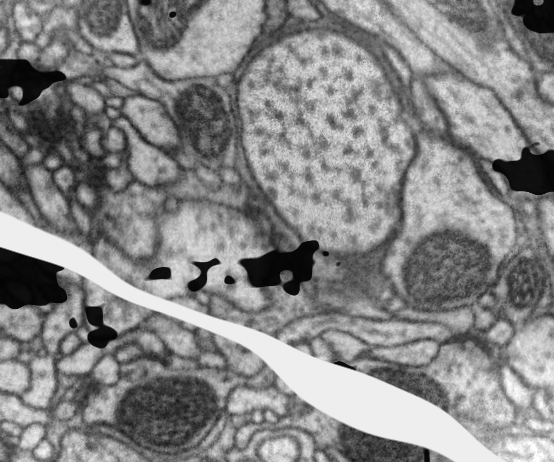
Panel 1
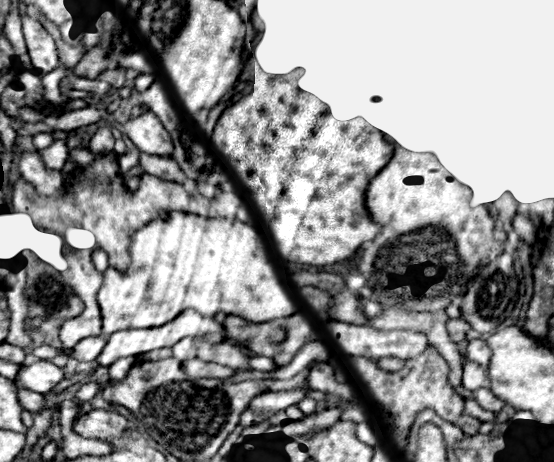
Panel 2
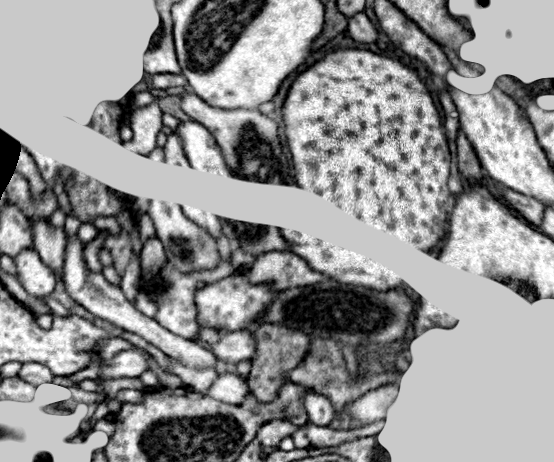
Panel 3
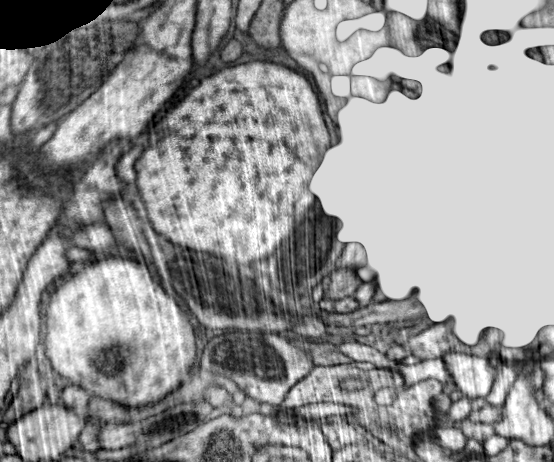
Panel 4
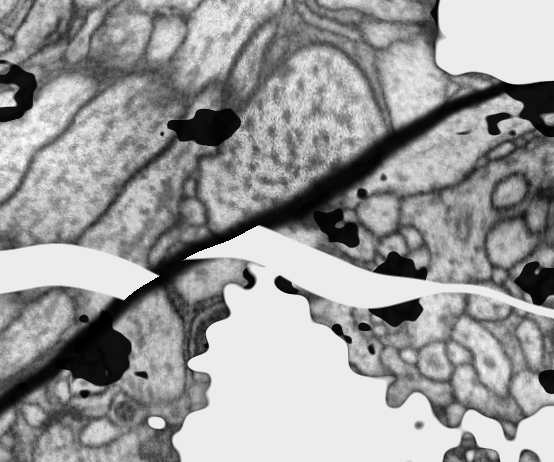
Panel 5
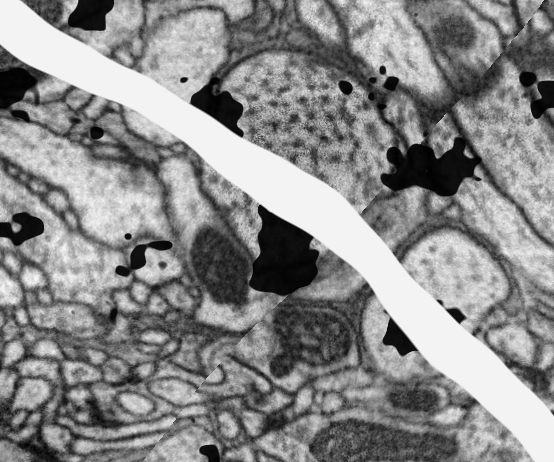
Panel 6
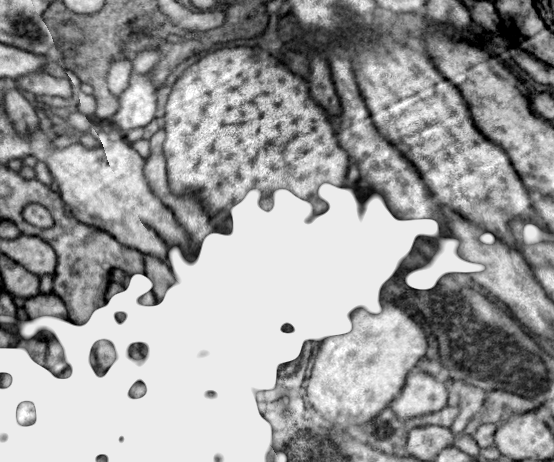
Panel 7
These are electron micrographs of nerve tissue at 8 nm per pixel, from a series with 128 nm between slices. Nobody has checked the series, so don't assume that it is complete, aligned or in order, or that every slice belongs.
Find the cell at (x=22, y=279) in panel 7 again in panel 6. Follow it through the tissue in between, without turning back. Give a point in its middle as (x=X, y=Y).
(x=4, y=291)

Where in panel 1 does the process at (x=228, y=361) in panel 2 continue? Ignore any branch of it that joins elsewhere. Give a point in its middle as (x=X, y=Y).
(x=182, y=343)

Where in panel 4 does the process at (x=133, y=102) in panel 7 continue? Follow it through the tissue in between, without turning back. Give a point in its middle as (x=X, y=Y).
(x=345, y=47)

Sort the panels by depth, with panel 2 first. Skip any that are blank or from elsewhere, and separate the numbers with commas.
2, 1, 3, 4, 6, 5, 7

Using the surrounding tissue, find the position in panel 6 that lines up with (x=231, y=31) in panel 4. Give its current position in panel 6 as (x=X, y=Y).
(x=291, y=15)

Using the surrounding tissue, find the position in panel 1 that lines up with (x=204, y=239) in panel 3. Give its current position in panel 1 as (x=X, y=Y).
(x=179, y=177)

